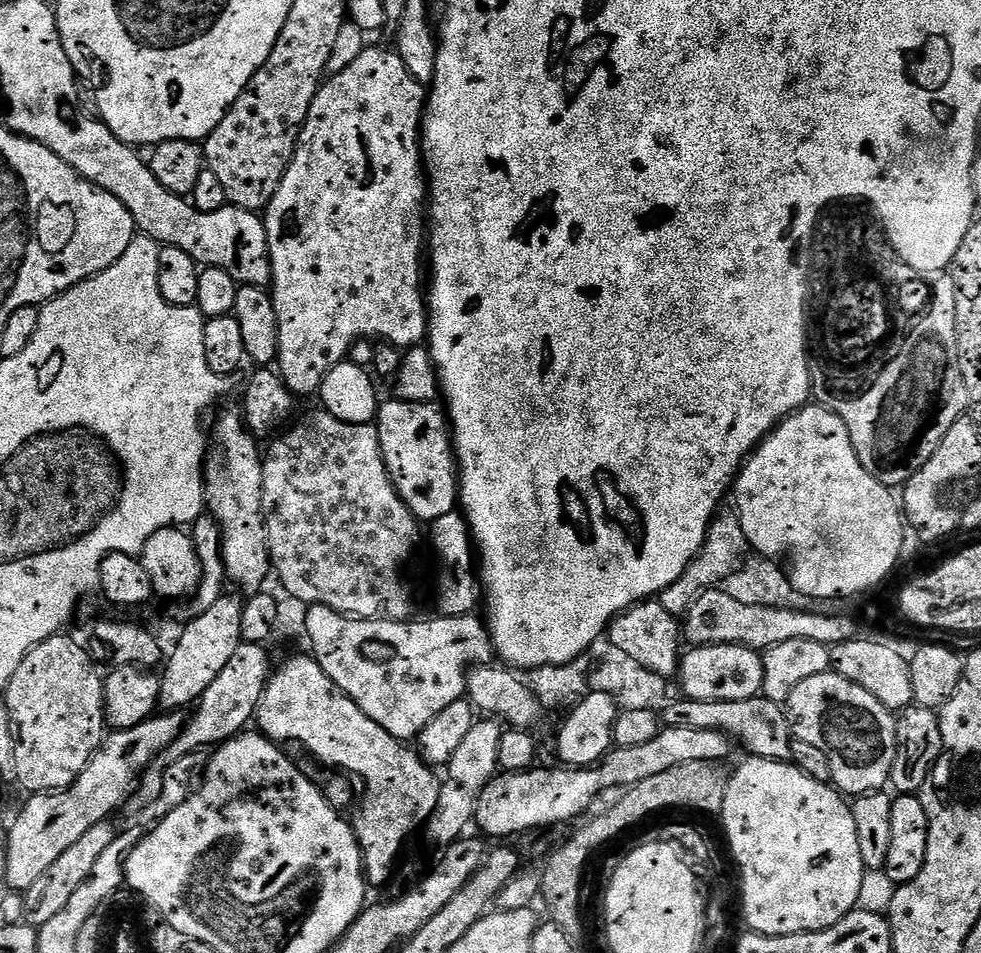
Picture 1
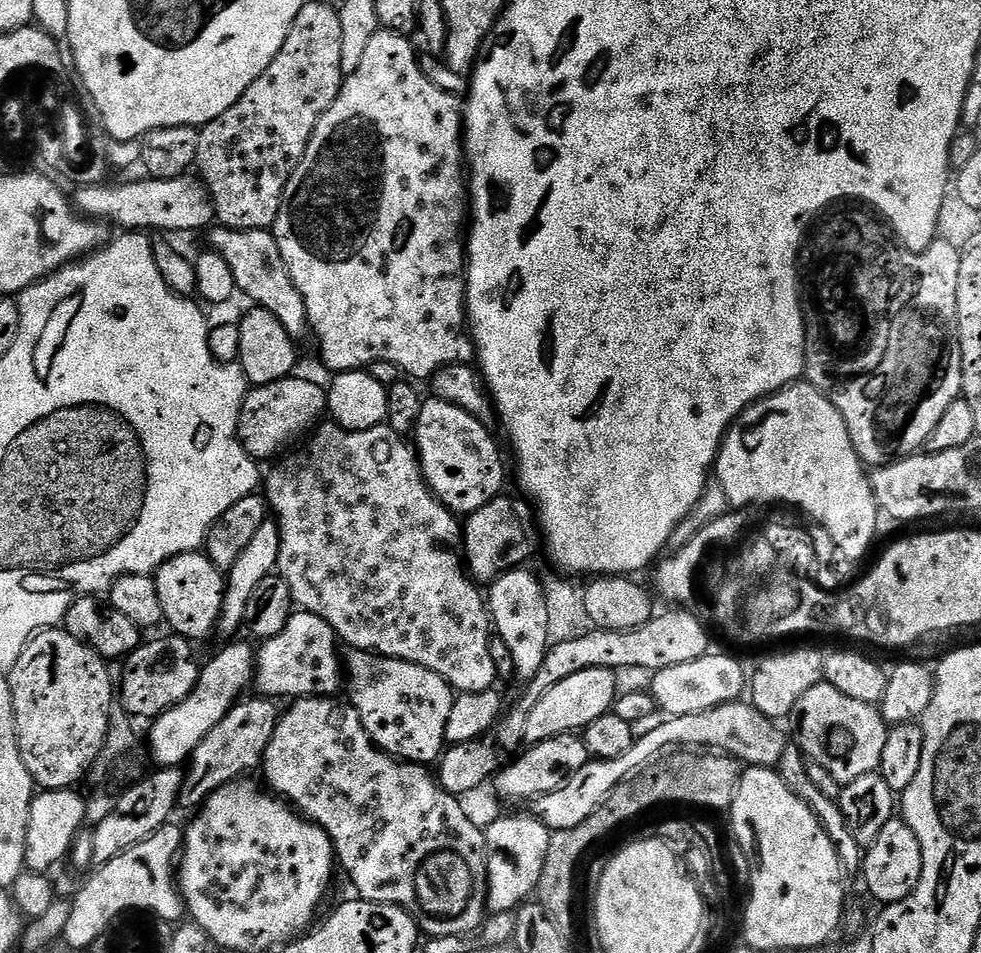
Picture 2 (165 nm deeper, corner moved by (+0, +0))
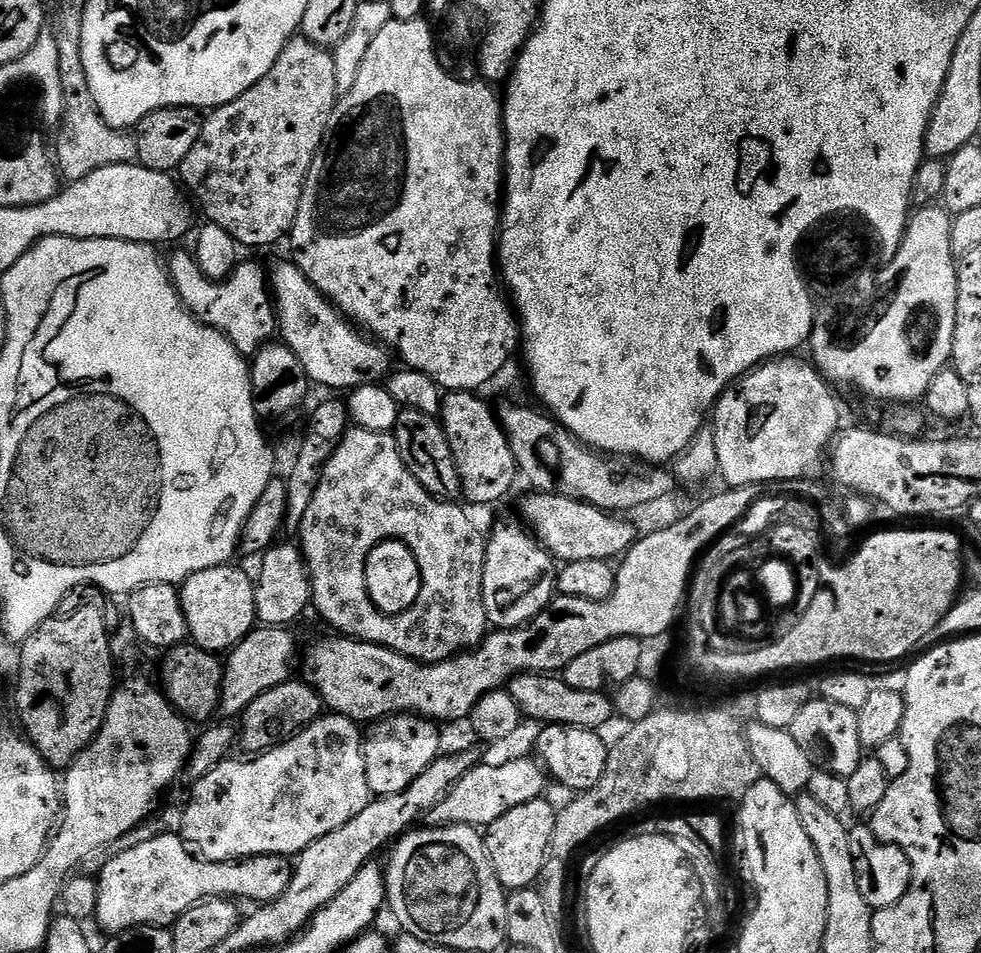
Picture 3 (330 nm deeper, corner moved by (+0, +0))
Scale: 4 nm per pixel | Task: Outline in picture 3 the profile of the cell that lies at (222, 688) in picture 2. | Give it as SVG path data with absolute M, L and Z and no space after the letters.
M257 627L242 641L237 648L227 653L224 664L224 685L220 691L219 715L224 718L239 717L266 690L274 690L274 686L287 684L293 675L292 663L297 663L296 640L287 627Z

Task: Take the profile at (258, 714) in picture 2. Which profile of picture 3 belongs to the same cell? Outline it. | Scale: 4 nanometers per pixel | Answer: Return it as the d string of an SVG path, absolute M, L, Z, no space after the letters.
M289 679L287 684L279 684L274 686L274 690L266 690L266 694L254 698L254 702L246 706L238 720L239 747L244 747L248 754L268 752L285 744L290 737L319 720L324 711L324 702L315 688L305 684L303 679Z

